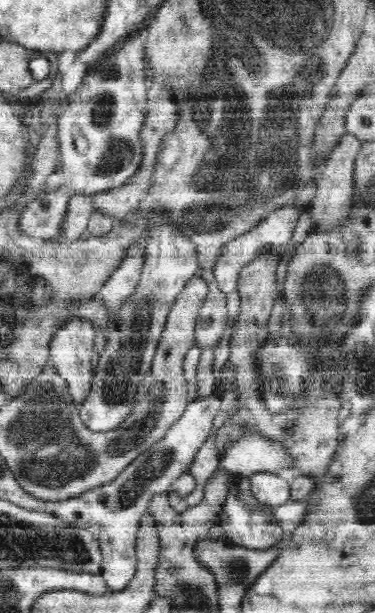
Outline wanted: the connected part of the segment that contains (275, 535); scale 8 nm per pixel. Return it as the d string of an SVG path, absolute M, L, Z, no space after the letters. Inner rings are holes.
M239 485L229 488L218 521L224 535L235 545L247 549L267 551L285 539L284 531L272 516L272 507L261 505L259 509L249 509L238 500Z

